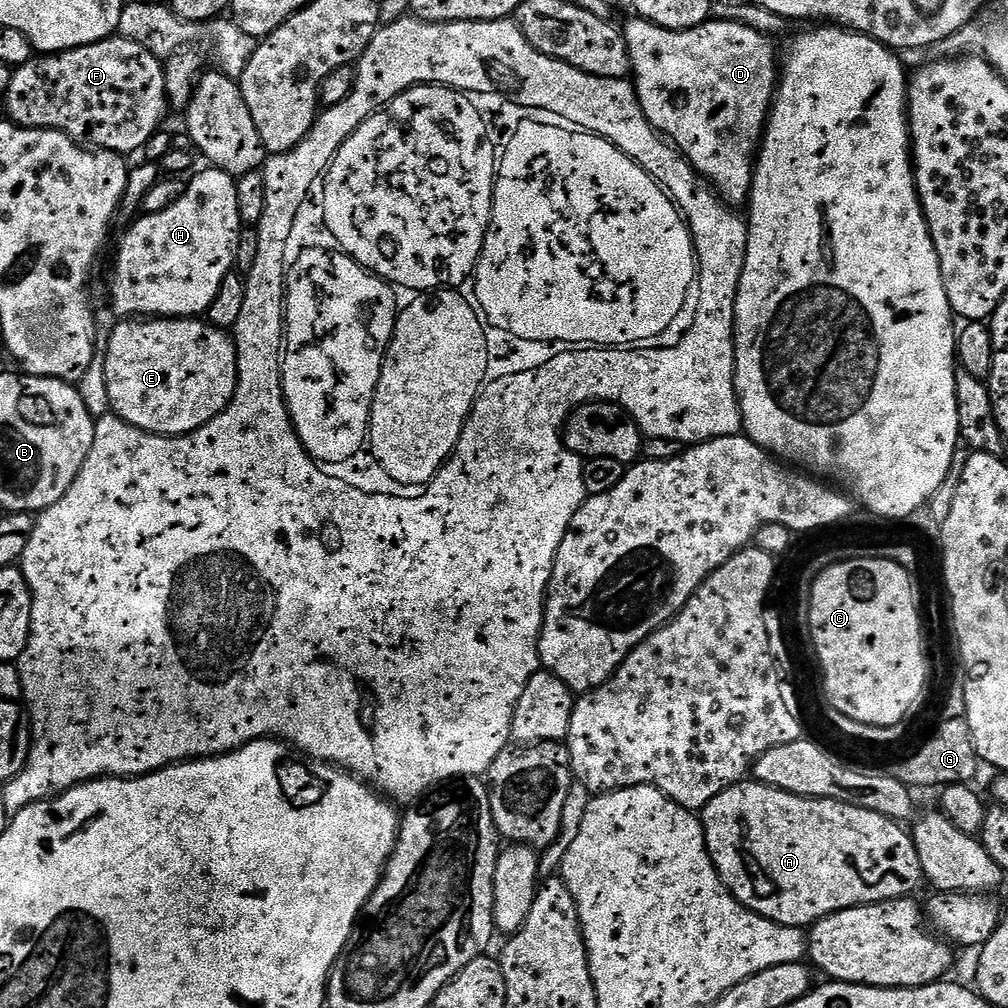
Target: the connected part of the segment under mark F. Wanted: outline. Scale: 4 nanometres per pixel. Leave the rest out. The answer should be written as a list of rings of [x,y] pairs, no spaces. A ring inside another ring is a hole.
[[[119,34],[65,52],[33,55],[30,62],[13,71],[6,106],[7,119],[13,124],[24,128],[52,128],[64,132],[75,144],[121,154],[139,153],[145,148],[152,135],[165,127],[164,115],[170,112],[164,64],[146,46],[138,46],[138,42],[130,42]]]

